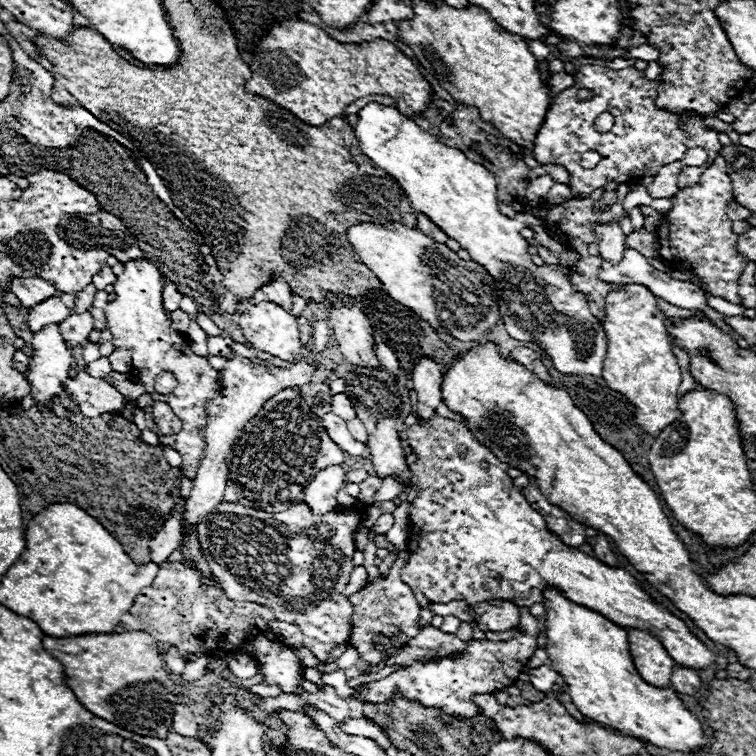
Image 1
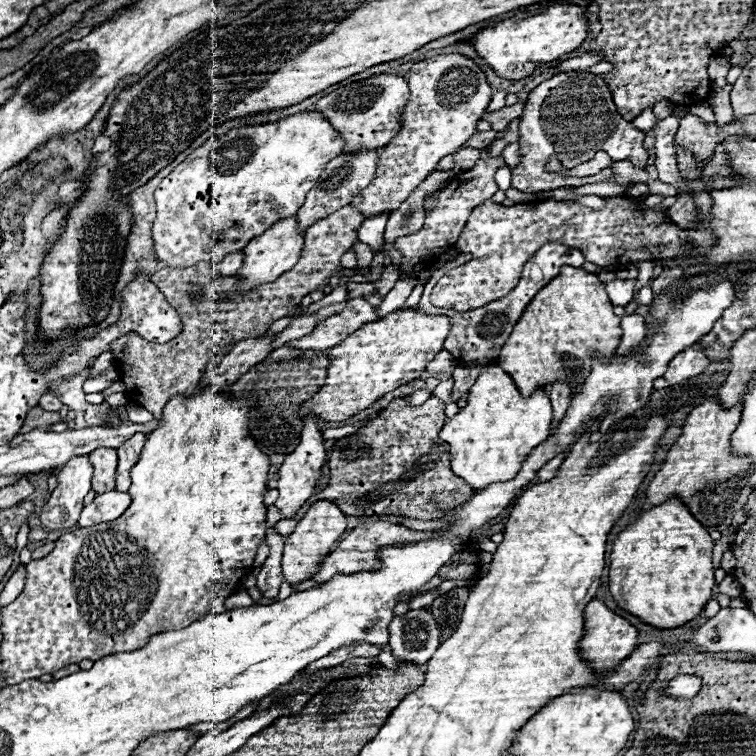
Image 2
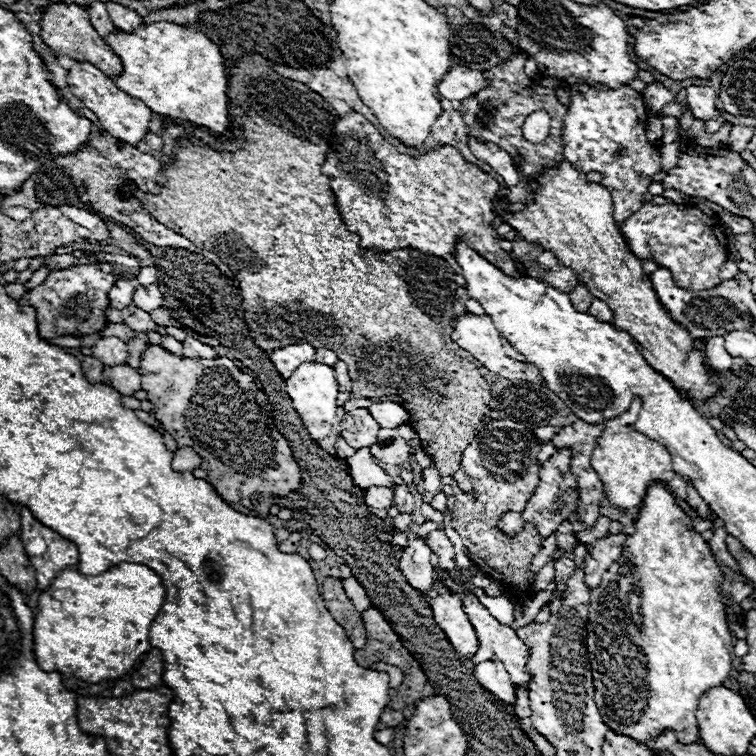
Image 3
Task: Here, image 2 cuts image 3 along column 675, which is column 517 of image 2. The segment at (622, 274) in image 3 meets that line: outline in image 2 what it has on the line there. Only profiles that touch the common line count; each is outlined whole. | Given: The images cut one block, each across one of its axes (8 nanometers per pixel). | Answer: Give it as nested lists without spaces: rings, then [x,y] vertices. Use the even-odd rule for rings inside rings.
[[[562,266],[560,274],[550,280],[536,296],[534,300],[526,306],[524,314],[520,316],[518,324],[514,326],[510,338],[500,350],[498,356],[498,366],[502,366],[516,382],[520,392],[524,396],[530,396],[538,388],[546,388],[556,380],[568,380],[572,386],[572,392],[578,390],[582,380],[590,372],[590,360],[592,354],[598,352],[602,358],[610,358],[622,338],[622,328],[620,328],[620,318],[612,312],[612,304],[608,300],[608,294],[604,290],[604,284],[598,280],[596,274],[590,274],[582,268],[574,266]]]

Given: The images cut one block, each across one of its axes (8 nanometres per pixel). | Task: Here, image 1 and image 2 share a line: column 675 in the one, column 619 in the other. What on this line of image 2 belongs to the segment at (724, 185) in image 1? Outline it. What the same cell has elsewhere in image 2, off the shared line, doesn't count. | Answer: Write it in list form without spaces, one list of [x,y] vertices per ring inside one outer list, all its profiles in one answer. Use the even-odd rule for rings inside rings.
[[[624,194],[620,196],[608,196],[606,198],[608,204],[602,210],[592,210],[592,208],[584,208],[580,204],[574,202],[558,202],[558,200],[544,200],[538,204],[514,204],[514,206],[502,206],[496,204],[492,200],[482,202],[480,206],[476,206],[470,212],[470,218],[458,238],[458,242],[454,244],[458,252],[472,252],[472,260],[448,270],[440,282],[434,286],[432,290],[432,304],[440,306],[440,308],[454,308],[460,312],[466,310],[474,310],[478,306],[484,306],[486,302],[498,300],[504,294],[508,294],[510,290],[514,290],[514,286],[518,284],[518,276],[522,272],[524,262],[534,256],[538,252],[538,248],[542,248],[546,242],[562,242],[566,246],[578,248],[584,252],[588,262],[594,262],[602,268],[612,268],[612,266],[624,266],[624,264],[636,264],[640,260],[662,260],[662,258],[674,258],[674,256],[688,256],[688,248],[690,242],[686,240],[686,234],[682,228],[678,228],[674,222],[670,222],[670,218],[662,212],[654,212],[652,206],[650,208],[642,208],[636,202],[630,202]]]

